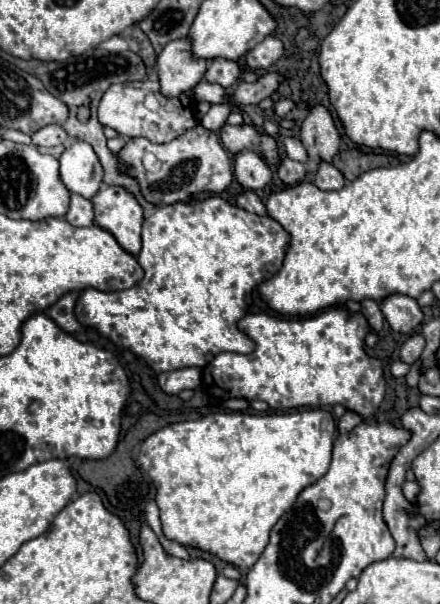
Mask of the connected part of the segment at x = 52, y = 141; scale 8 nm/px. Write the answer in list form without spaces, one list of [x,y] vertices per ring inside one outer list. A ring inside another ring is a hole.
[[[51,124],[51,126],[45,126],[41,130],[37,130],[33,136],[31,136],[33,144],[35,146],[41,146],[41,148],[53,148],[53,146],[59,146],[67,140],[67,134],[61,126],[57,124]]]

